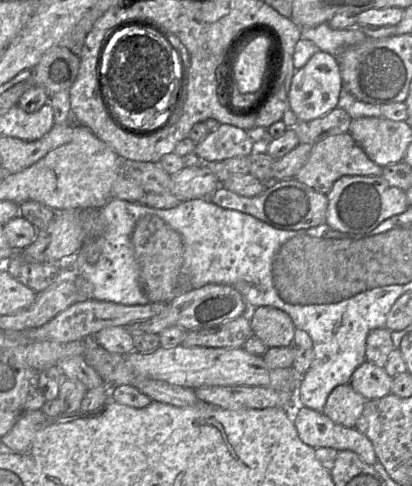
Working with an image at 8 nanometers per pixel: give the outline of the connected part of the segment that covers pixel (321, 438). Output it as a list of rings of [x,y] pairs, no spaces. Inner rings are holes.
[[[298,405],[293,410],[292,417],[298,436],[304,444],[314,449],[327,447],[338,451],[353,451],[365,463],[376,463],[372,443],[354,427],[344,427],[321,412]]]

